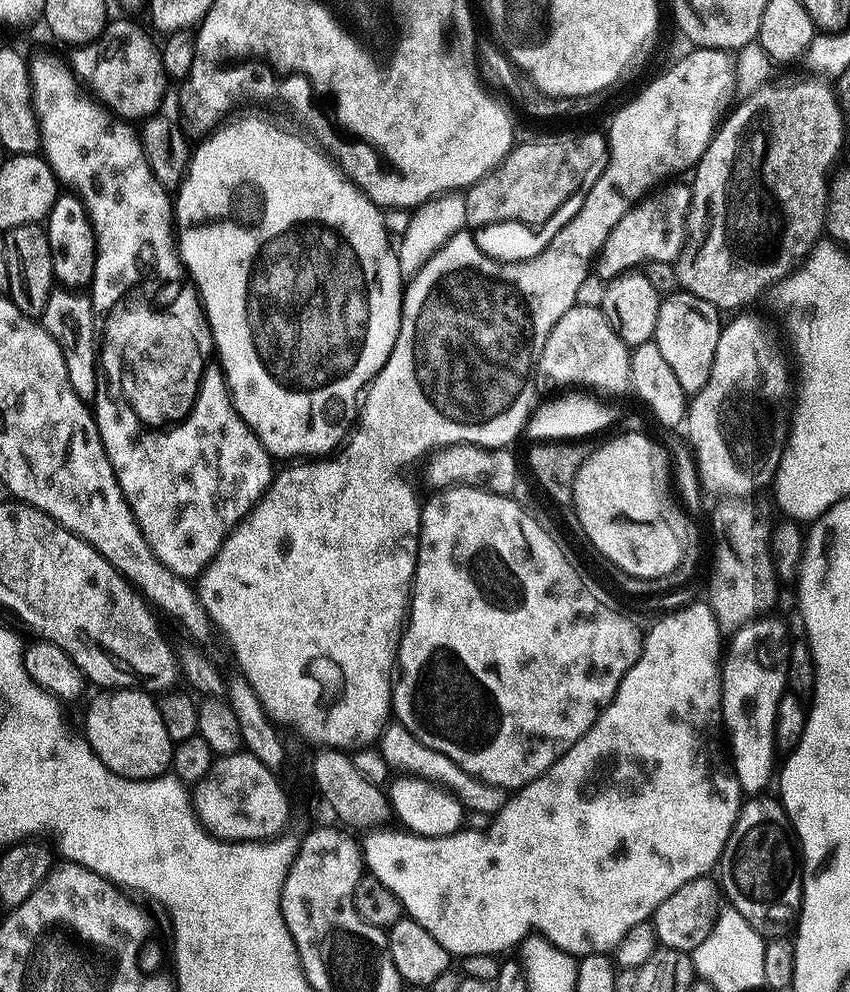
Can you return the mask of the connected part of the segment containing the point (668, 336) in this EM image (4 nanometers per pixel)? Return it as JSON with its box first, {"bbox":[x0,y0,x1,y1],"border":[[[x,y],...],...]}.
{"bbox":[654,294,722,394],"border":[[[673,294],[661,299],[654,339],[666,362],[670,362],[670,370],[674,370],[678,382],[682,382],[685,394],[702,390],[711,376],[715,346],[722,327],[720,316],[721,309],[715,304],[706,304],[702,298],[691,294]]]}

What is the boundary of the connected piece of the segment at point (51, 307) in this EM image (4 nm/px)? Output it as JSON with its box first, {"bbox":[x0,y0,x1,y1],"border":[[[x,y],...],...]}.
{"bbox":[42,286,98,402],"border":[[[64,286],[57,287],[48,296],[48,301],[42,309],[42,323],[44,328],[58,342],[62,350],[62,358],[66,362],[66,374],[70,384],[74,386],[77,394],[86,402],[91,396],[97,395],[96,376],[98,380],[98,320],[96,312],[92,309],[94,300],[91,295],[80,290],[69,290]]]}

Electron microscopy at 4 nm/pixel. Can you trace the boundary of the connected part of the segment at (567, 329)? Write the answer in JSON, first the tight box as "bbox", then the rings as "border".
{"bbox":[539,304,631,396],"border":[[[575,304],[550,330],[540,355],[539,371],[556,384],[585,384],[596,392],[620,396],[631,389],[630,348],[616,332],[603,307]]]}

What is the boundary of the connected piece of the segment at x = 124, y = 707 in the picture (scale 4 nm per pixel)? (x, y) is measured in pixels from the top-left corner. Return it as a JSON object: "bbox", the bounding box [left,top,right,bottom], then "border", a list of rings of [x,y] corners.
{"bbox":[86,687,174,780],"border":[[[134,687],[100,694],[104,696],[98,697],[90,708],[86,743],[112,772],[132,780],[150,780],[169,771],[174,760],[174,741],[166,730],[157,697],[140,691],[144,690]]]}

